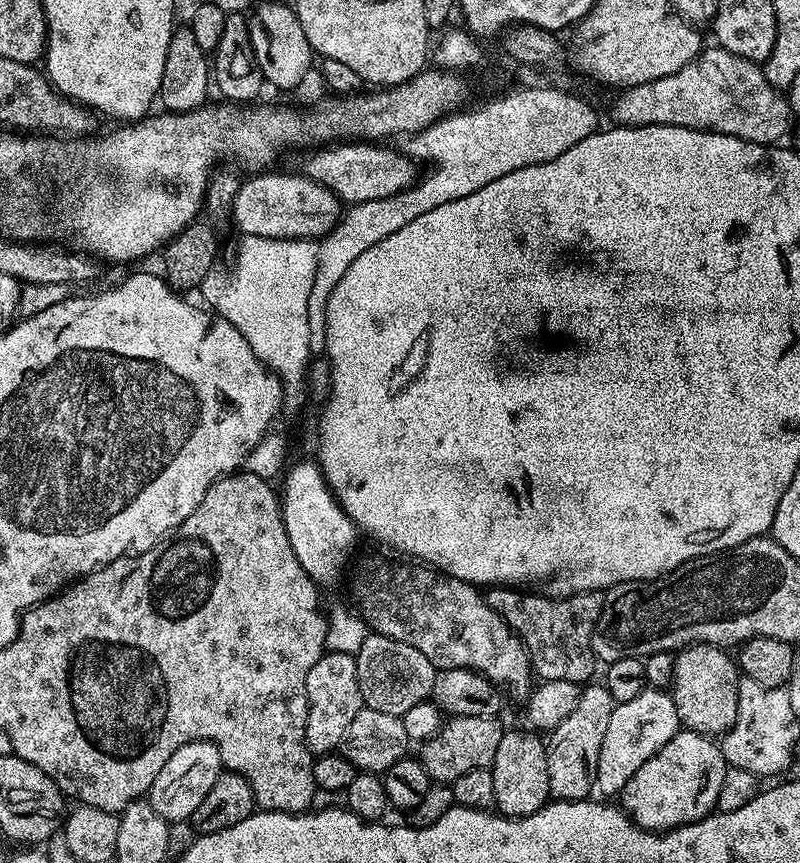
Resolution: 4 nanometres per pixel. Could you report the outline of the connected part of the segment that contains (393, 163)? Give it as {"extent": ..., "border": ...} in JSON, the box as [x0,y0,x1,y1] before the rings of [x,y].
{"extent":[303,142,418,206],"border":[[[336,142],[331,146],[320,146],[311,153],[304,164],[303,175],[329,188],[345,205],[351,206],[390,198],[407,188],[418,179],[417,161],[403,151],[395,152],[376,142]]]}

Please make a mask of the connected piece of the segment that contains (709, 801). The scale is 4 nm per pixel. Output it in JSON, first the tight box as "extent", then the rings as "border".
{"extent":[618,730,727,832],"border":[[[681,730],[674,738],[670,738],[670,742],[666,742],[666,746],[662,746],[662,750],[658,750],[654,758],[650,758],[650,762],[645,762],[634,773],[630,782],[626,782],[624,789],[618,793],[619,807],[639,828],[645,828],[647,832],[671,832],[674,828],[681,828],[684,824],[692,824],[704,816],[712,815],[727,767],[725,756],[715,739]]]}

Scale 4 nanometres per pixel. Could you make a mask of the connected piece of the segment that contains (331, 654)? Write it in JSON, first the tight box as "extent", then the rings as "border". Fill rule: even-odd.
{"extent":[306,650,364,754],"border":[[[339,650],[325,651],[324,655],[318,658],[318,662],[310,666],[310,674],[306,674],[306,698],[306,742],[309,752],[323,754],[337,751],[344,740],[346,726],[354,722],[354,717],[364,707],[362,690],[358,686],[355,655]]]}

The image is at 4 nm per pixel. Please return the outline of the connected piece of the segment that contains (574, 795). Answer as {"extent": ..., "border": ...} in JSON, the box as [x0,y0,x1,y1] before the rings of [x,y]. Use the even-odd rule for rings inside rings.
{"extent":[546,683,613,800],"border":[[[589,683],[581,687],[578,704],[570,710],[570,715],[562,718],[559,726],[547,733],[546,774],[550,774],[550,793],[555,799],[582,800],[595,789],[598,754],[602,754],[602,734],[606,734],[613,707],[610,690],[603,683]]]}

